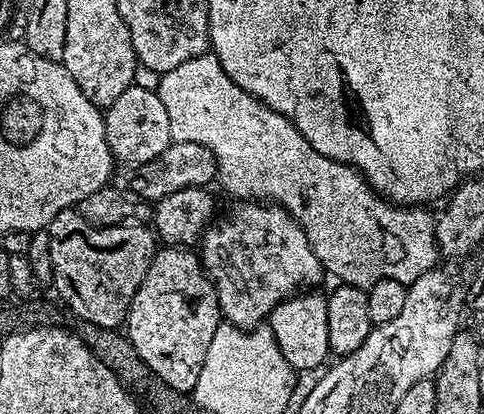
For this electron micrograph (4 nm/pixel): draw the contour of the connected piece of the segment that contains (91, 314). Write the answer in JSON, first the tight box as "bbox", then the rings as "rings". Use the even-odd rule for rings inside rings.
{"bbox":[50,210,156,329],"rings":[[[67,210],[52,218],[50,235],[50,268],[54,271],[54,288],[58,296],[79,316],[79,321],[101,328],[117,329],[125,321],[136,290],[148,274],[148,266],[156,251],[156,236],[145,223],[131,222],[116,226],[89,224],[76,210]]]}

